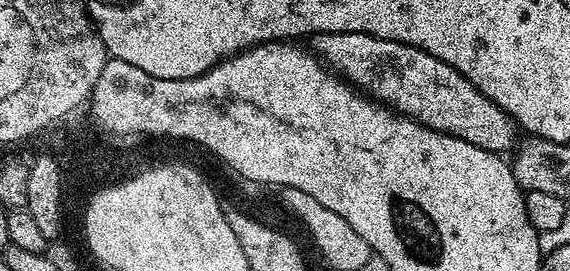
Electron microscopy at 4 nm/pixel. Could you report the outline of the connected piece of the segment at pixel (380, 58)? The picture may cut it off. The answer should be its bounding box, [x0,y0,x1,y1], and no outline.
[311,31,519,153]

